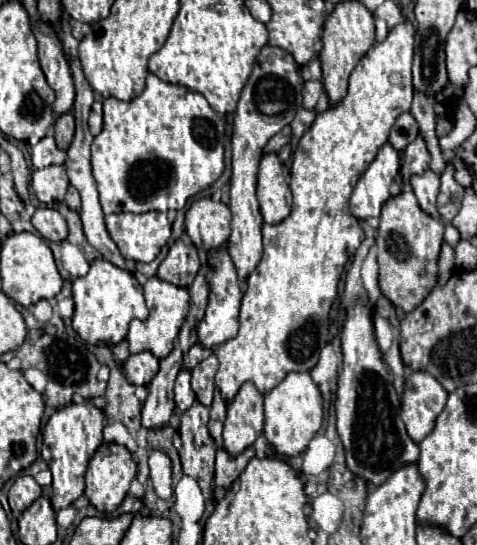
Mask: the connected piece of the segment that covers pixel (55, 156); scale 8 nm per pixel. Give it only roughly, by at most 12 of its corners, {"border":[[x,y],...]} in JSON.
{"border":[[52,136],[32,148],[34,168],[62,164],[66,150],[58,148]]}

